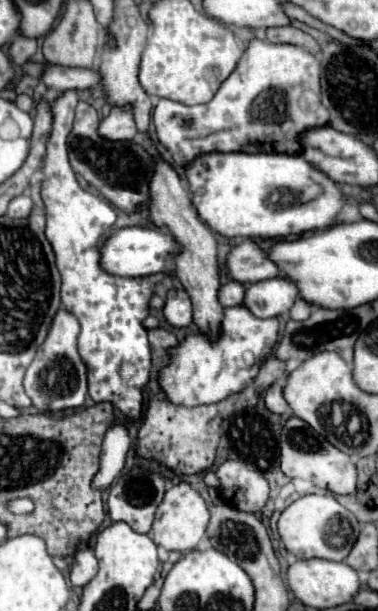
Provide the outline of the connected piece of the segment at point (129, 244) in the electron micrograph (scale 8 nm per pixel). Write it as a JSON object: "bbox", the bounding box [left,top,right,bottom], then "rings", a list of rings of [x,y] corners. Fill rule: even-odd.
{"bbox":[100,226,178,278],"rings":[[[132,226],[132,228],[120,228],[114,232],[104,246],[100,248],[100,268],[108,270],[112,276],[124,276],[124,278],[138,278],[138,276],[148,276],[162,272],[166,262],[170,260],[170,254],[178,250],[178,244],[174,238],[158,228],[142,228],[142,226]]]}

